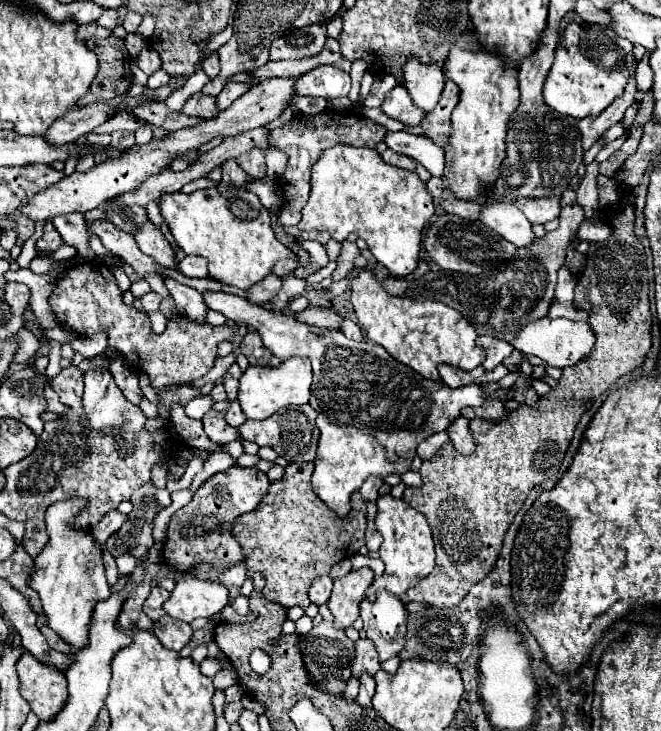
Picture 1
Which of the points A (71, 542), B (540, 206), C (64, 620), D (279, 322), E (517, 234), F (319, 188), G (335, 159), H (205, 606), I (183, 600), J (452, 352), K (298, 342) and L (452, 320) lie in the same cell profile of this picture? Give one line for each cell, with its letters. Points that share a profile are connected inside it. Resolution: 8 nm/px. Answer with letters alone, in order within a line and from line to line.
A C
B
D K
E
F G
H I
J L

